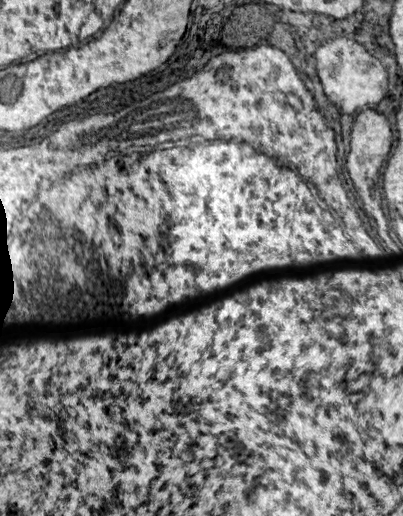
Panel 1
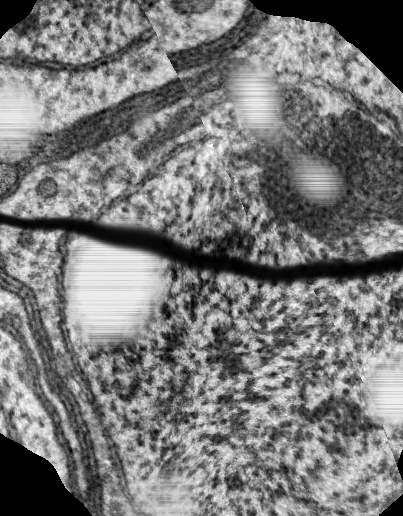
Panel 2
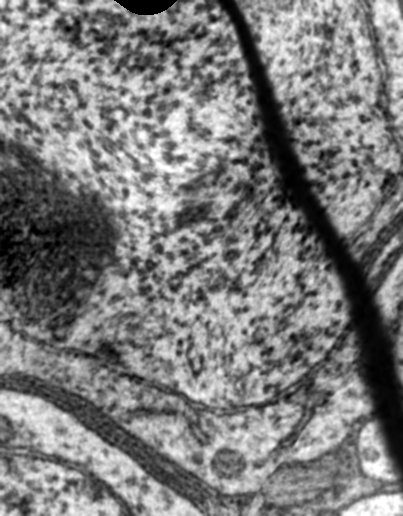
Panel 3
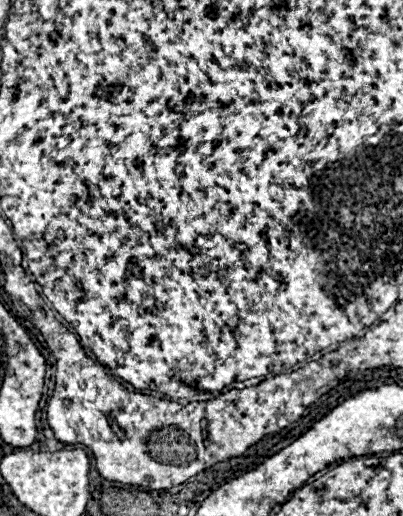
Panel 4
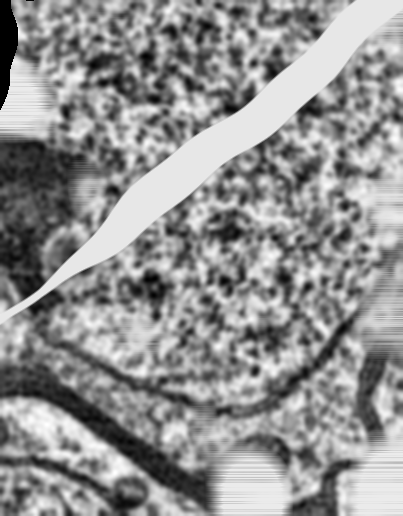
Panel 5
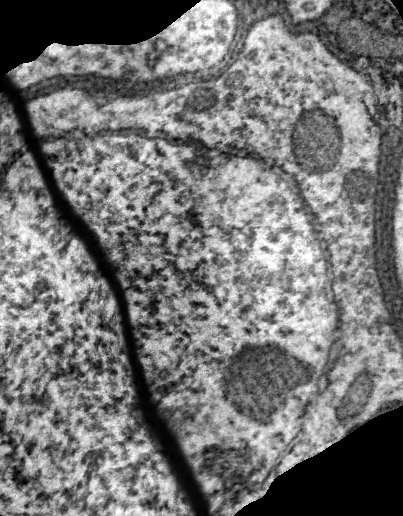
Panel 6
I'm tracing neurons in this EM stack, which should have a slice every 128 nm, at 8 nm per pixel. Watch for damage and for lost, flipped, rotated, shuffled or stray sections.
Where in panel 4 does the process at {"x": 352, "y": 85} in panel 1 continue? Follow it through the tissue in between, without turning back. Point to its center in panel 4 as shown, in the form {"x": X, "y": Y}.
{"x": 55, "y": 485}

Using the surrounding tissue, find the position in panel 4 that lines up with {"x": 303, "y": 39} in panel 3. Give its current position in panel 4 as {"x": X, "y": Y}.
{"x": 77, "y": 22}

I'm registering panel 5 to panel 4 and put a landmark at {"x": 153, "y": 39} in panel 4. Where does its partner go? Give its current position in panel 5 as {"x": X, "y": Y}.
{"x": 236, "y": 25}

